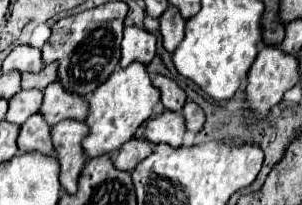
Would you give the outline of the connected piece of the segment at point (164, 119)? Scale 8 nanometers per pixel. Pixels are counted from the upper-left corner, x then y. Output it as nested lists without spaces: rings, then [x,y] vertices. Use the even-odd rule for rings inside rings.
[[[165,110],[161,116],[151,118],[147,122],[145,138],[149,142],[167,142],[171,146],[181,146],[185,136],[185,118],[181,118],[181,112]]]

